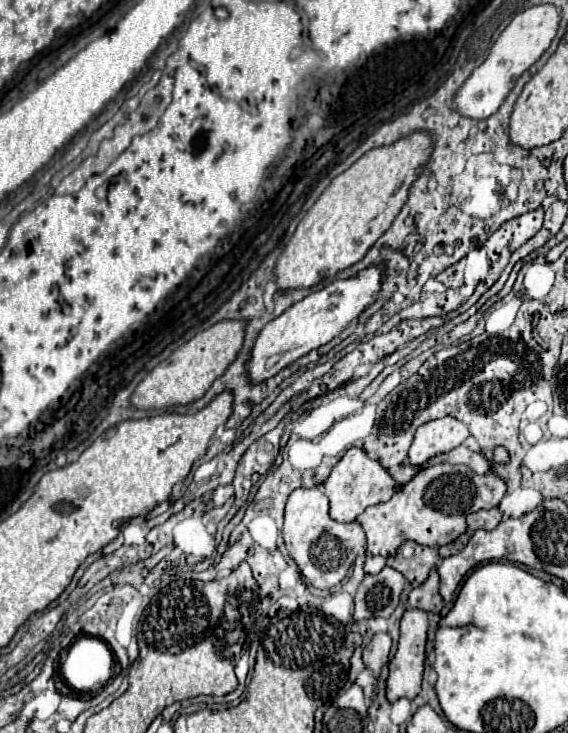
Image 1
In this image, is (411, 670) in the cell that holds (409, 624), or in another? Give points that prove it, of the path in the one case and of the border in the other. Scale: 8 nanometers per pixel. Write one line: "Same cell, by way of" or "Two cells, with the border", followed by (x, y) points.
Same cell, by way of (405, 648)

